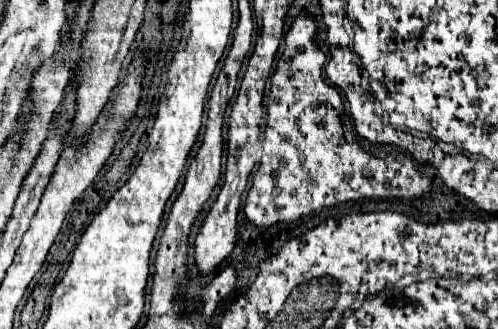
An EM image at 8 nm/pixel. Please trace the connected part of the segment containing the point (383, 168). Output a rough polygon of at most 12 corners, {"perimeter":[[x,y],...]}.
{"perimeter":[[298,16],[272,76],[254,226],[356,198],[430,190],[410,154],[342,134],[316,20]]}

